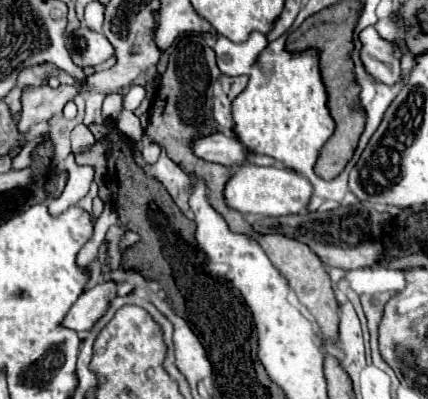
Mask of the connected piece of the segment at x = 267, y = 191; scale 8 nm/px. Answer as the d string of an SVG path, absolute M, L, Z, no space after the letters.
M246 163L242 167L236 167L232 177L226 183L224 197L228 207L250 213L250 215L266 215L266 217L280 217L280 215L296 215L302 213L312 197L312 183L298 175L294 169L288 167L260 167Z

